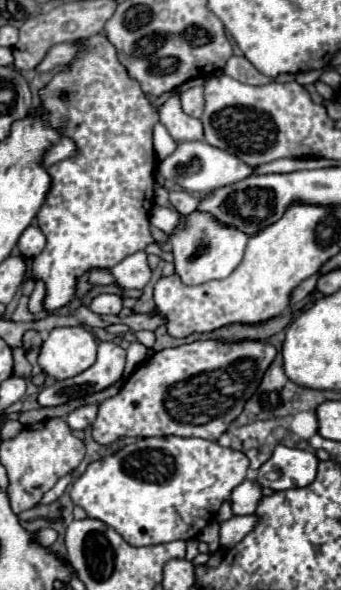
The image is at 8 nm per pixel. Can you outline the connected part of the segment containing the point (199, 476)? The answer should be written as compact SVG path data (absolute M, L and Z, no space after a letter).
M145 437L125 445L113 455L87 465L85 473L71 487L71 501L87 511L89 517L101 519L113 527L129 545L161 545L177 539L195 539L199 531L215 519L223 501L229 501L231 491L245 481L249 459L245 453L231 447L221 447L215 441L199 437Z

